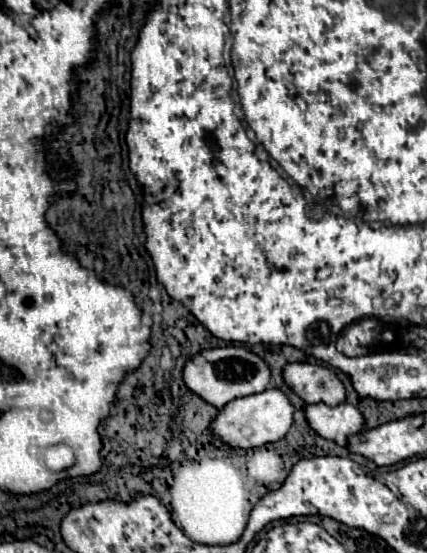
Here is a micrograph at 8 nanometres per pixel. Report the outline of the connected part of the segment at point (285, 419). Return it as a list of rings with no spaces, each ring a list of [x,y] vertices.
[[[267,388],[265,392],[235,398],[229,404],[225,404],[209,422],[209,432],[231,448],[257,448],[281,440],[293,424],[293,412],[295,408],[289,404],[287,396],[281,390]]]

